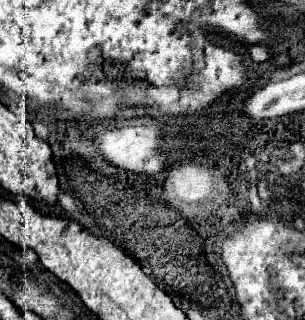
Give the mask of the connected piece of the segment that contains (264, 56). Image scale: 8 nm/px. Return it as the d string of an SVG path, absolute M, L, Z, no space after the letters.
M253 45L253 47L249 47L249 55L251 55L251 59L253 59L255 63L263 63L263 61L267 61L273 53L271 53L267 47L263 47L263 45Z

